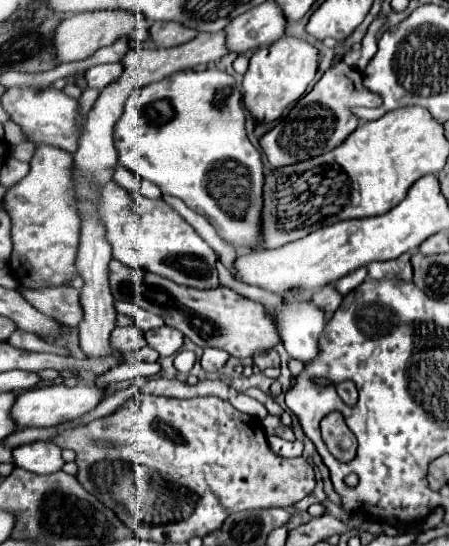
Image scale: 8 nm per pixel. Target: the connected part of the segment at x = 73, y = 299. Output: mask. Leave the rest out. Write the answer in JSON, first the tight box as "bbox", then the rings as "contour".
{"bbox":[17,285,81,327],"contour":[[[61,285],[61,287],[43,287],[43,289],[23,289],[17,287],[21,297],[31,303],[37,311],[53,317],[61,325],[77,327],[81,319],[81,307],[79,307],[79,291]]]}

